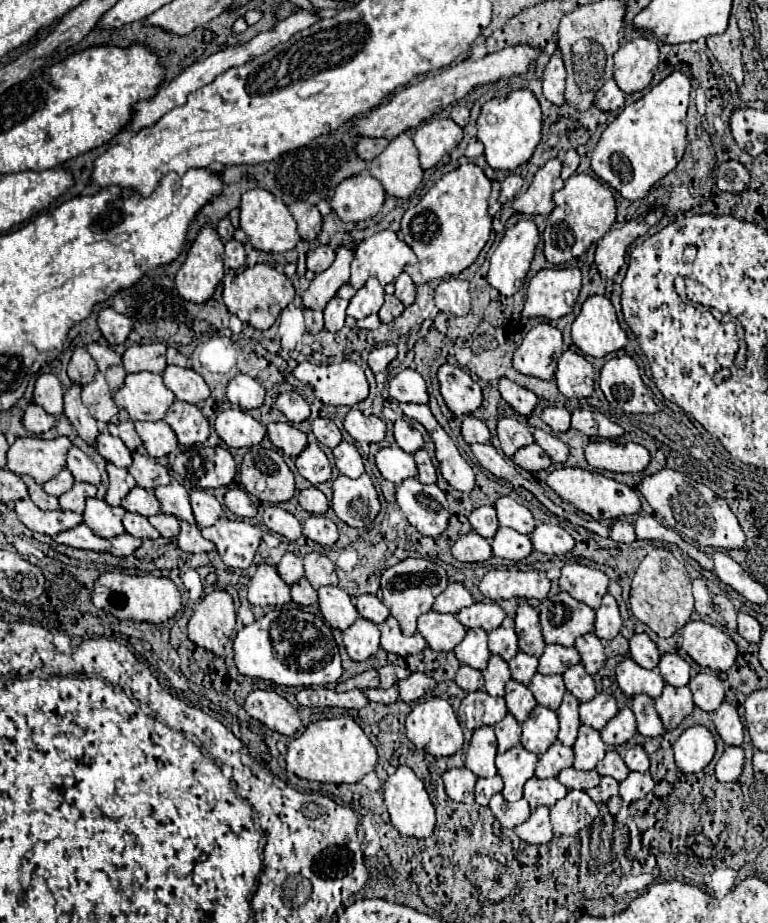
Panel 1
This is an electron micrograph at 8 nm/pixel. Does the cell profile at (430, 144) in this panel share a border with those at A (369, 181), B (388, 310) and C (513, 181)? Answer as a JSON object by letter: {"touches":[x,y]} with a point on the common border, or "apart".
{"A":"apart","B":"apart","C":"apart"}

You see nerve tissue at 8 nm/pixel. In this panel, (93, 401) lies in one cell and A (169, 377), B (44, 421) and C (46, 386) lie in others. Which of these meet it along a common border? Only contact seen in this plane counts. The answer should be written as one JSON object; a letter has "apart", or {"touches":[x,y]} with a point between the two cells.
{"A":"apart","B":"apart","C":"apart"}

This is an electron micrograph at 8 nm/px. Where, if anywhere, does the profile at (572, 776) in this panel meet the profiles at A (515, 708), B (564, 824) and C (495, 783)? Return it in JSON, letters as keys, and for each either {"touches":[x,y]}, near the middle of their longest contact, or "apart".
{"A":"apart","B":{"touches":[578,789]},"C":"apart"}

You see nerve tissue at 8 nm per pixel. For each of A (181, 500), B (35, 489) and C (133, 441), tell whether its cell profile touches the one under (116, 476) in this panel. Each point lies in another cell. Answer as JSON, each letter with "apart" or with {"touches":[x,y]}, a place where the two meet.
{"A":"apart","B":"apart","C":"apart"}

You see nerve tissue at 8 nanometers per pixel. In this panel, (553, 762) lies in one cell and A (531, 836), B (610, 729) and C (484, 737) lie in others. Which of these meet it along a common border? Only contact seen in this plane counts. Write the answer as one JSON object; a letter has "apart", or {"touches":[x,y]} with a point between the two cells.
{"A":"apart","B":"apart","C":"apart"}

